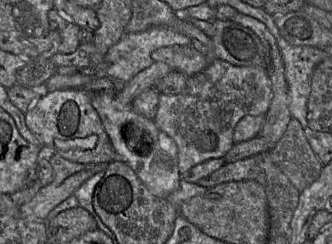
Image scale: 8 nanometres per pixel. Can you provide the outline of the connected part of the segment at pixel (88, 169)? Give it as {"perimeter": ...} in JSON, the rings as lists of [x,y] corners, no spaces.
{"perimeter":[[[49,152],[49,161],[54,170],[54,180],[42,186],[29,202],[19,206],[20,213],[26,219],[45,220],[57,205],[73,195],[90,177],[105,172],[109,164],[76,163],[56,152]]]}

